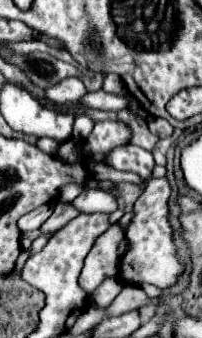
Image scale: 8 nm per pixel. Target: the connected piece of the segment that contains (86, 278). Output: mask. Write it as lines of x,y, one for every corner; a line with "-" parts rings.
112,224
108,232
104,232
90,254
86,256
84,270
80,274
80,286
88,292
88,300
92,298
92,292
100,286
100,282
108,274
118,274
118,242
122,240
124,230
120,224

